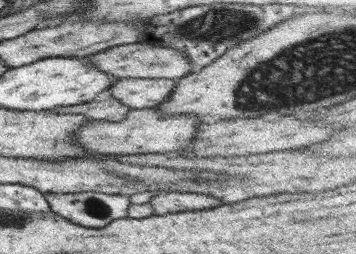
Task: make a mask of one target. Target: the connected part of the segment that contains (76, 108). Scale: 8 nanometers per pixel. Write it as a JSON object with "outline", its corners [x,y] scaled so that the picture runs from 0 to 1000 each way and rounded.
{"outline":[[[289,358],[278,370],[278,382],[267,382],[250,402],[205,409],[205,417],[152,417],[140,437],[160,449],[228,449],[244,461],[247,476],[289,472],[329,480],[357,457],[365,425],[346,413],[346,406],[329,402],[329,390],[306,382],[306,370]]]}

